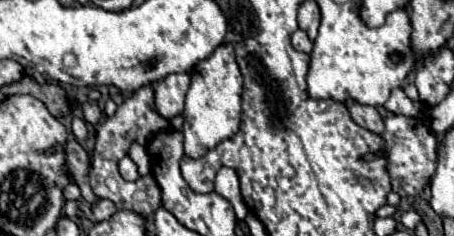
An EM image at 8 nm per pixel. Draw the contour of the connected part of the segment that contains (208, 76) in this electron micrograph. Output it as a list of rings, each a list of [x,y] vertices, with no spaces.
[[[220,44],[212,56],[200,60],[190,72],[192,84],[186,94],[184,110],[184,152],[190,158],[200,158],[208,150],[216,148],[226,138],[232,138],[240,126],[240,94],[242,94],[242,76],[234,60],[232,44]]]

